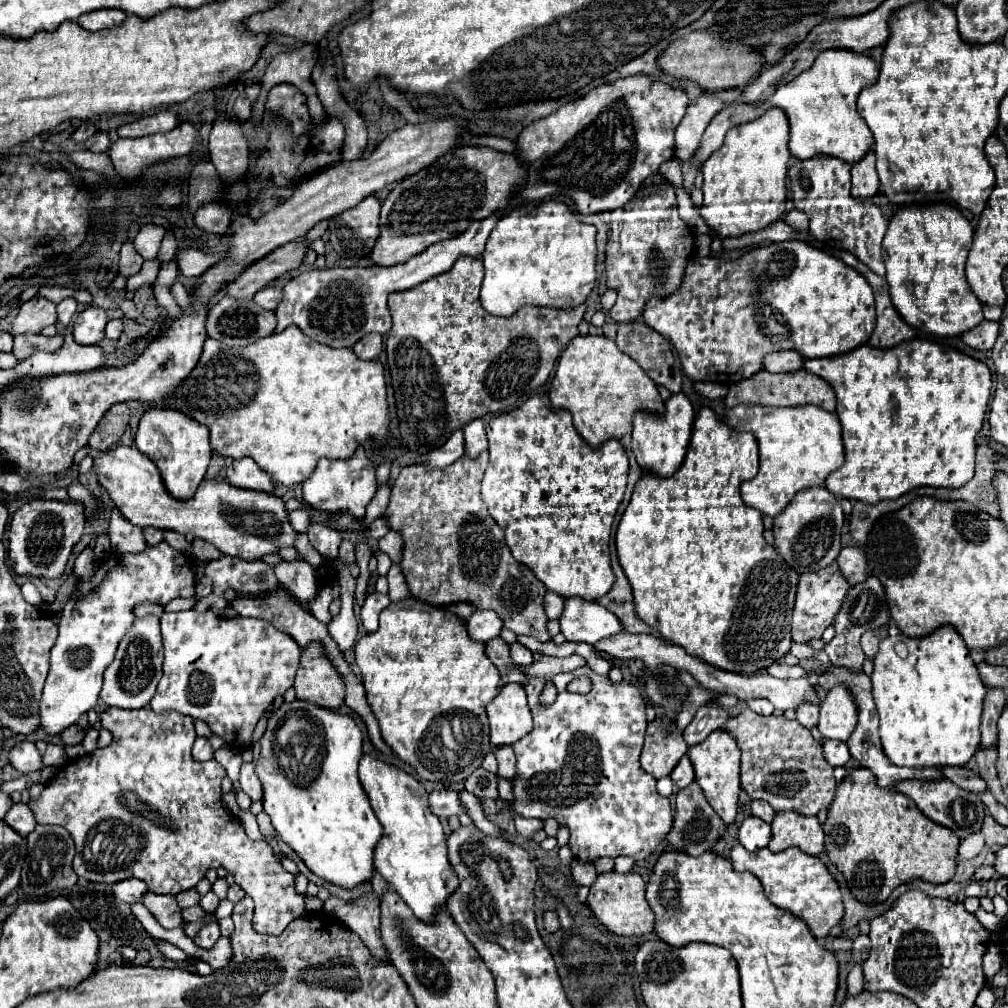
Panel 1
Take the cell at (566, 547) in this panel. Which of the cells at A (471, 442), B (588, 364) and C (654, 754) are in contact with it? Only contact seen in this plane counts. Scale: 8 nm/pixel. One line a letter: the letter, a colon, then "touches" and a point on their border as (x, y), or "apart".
A: touches (486, 438)
B: touches (575, 425)
C: apart

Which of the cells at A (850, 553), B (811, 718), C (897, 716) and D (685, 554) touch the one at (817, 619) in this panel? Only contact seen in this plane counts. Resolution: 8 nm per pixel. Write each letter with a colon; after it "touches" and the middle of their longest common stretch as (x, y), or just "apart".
A: touches (841, 574)
B: apart
C: apart
D: touches (792, 609)

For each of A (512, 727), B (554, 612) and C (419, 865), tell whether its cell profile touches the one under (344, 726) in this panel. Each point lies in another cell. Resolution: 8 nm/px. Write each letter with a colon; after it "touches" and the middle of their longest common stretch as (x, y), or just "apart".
A: apart
B: apart
C: touches (372, 809)

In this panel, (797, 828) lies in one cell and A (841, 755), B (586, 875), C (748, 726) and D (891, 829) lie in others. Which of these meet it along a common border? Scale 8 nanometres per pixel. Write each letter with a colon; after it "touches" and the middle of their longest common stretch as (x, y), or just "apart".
A: apart
B: apart
C: touches (796, 812)
D: touches (824, 837)

